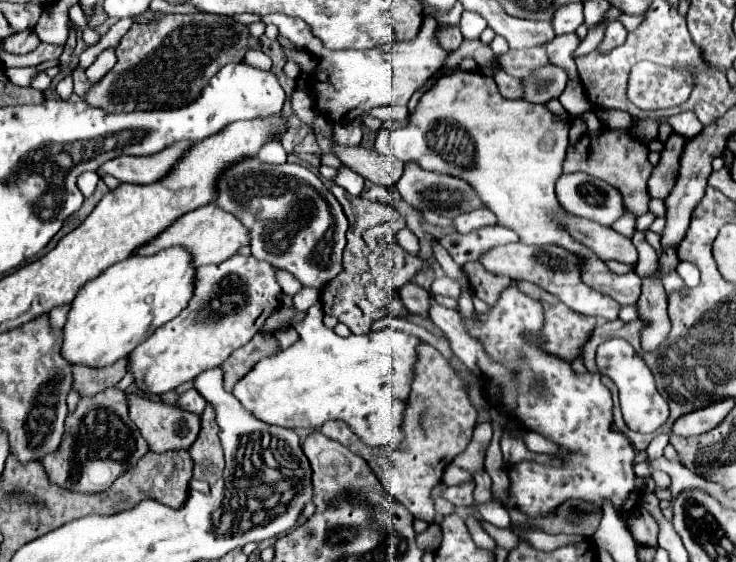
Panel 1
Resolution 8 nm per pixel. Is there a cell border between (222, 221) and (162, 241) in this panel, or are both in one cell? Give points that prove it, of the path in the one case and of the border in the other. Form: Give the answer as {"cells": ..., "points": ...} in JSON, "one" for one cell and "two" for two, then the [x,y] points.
{"cells":"one","points":[[187,239]]}

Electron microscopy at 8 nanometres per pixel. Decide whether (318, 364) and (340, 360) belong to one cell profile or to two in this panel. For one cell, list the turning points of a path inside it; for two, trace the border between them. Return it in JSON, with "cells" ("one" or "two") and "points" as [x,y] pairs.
{"cells":"one","points":[[329,363]]}

